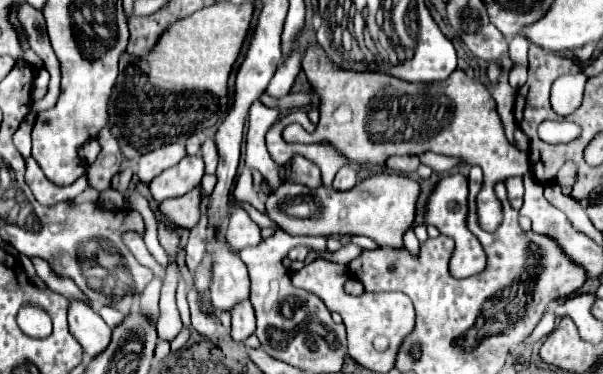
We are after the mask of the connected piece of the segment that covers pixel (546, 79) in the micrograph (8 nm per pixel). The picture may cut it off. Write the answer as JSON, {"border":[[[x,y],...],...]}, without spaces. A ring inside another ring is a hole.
{"border":[[[532,44],[530,46],[530,68],[528,68],[528,90],[524,94],[524,100],[522,100],[522,112],[520,112],[520,90],[518,90],[518,102],[516,102],[516,108],[514,108],[514,114],[516,114],[516,120],[518,120],[518,126],[524,130],[526,136],[538,136],[538,124],[542,120],[560,120],[562,116],[558,116],[552,106],[550,106],[550,86],[552,82],[564,74],[564,72],[582,72],[580,64],[578,62],[570,62],[568,58],[556,54],[556,52],[550,52],[542,46],[536,46]]]}

